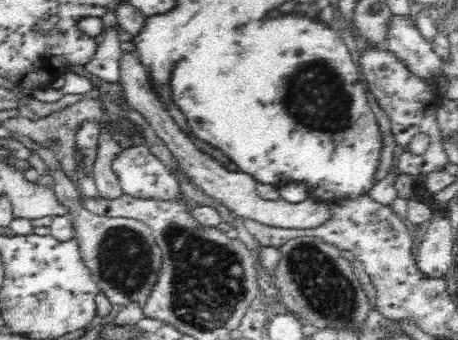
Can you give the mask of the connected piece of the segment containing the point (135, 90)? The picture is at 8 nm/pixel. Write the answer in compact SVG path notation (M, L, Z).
M130 52L125 53L121 60L121 82L123 82L124 93L129 104L140 112L146 120L153 126L156 135L163 140L169 148L173 158L179 163L181 169L190 176L205 194L217 199L219 203L227 206L233 214L237 214L245 219L252 219L264 225L276 226L288 229L313 229L325 226L336 220L336 211L332 202L320 201L309 197L304 202L291 203L285 200L265 200L259 197L256 192L258 184L252 176L244 173L233 173L217 164L212 158L203 154L190 138L185 136L173 118L167 113L161 98L155 92L147 65L139 56Z

